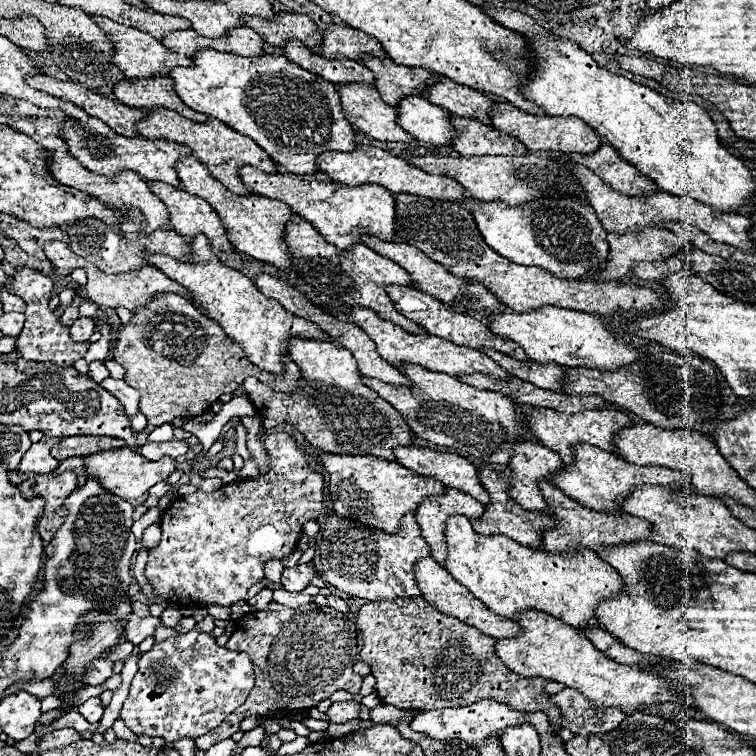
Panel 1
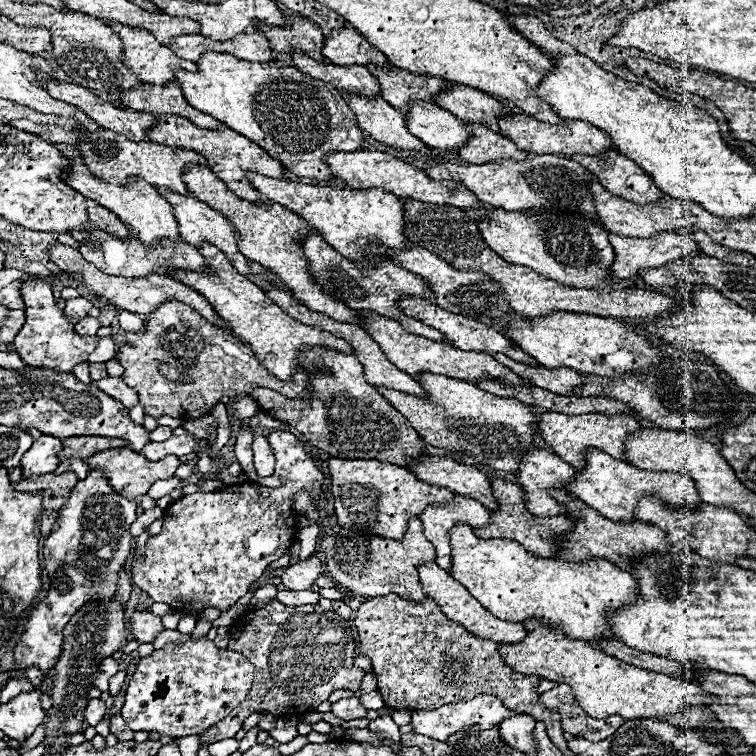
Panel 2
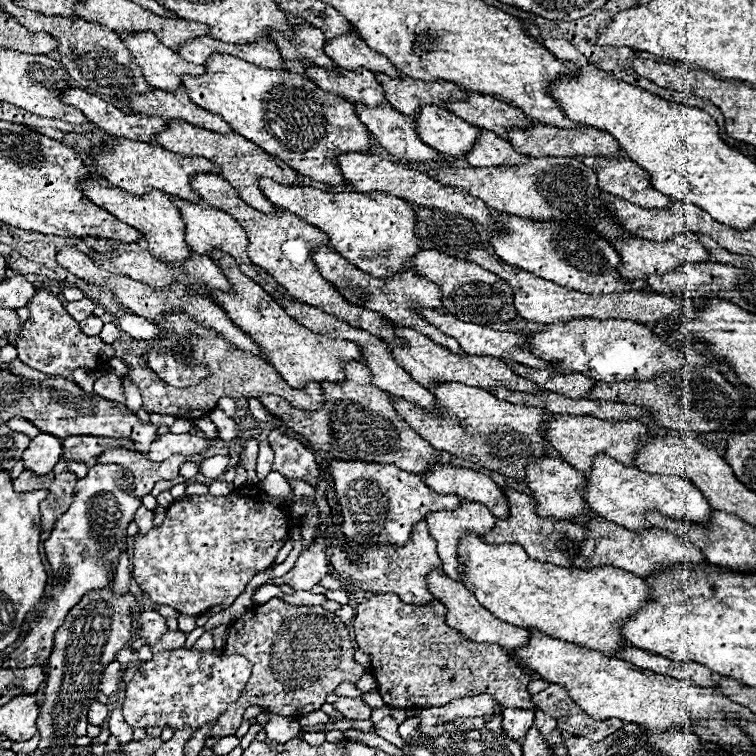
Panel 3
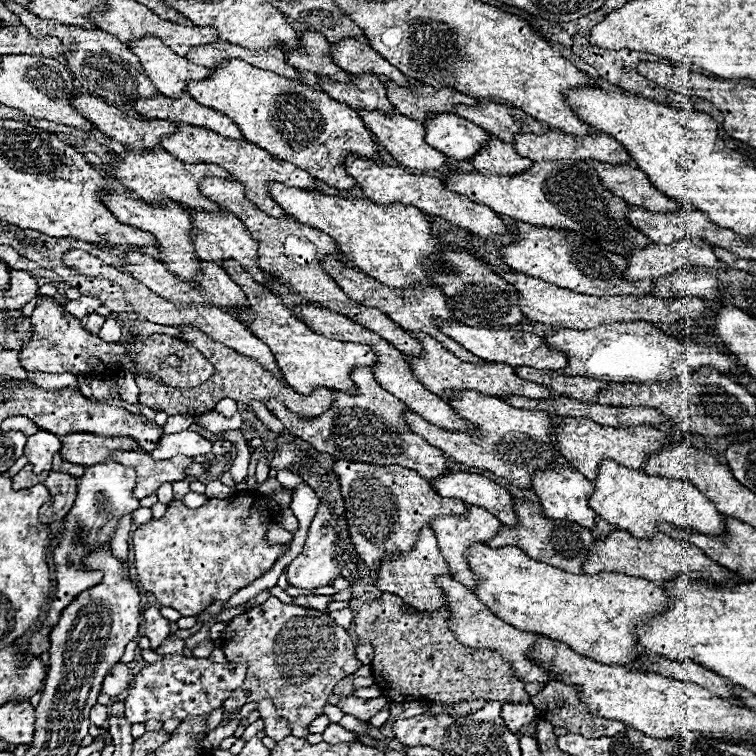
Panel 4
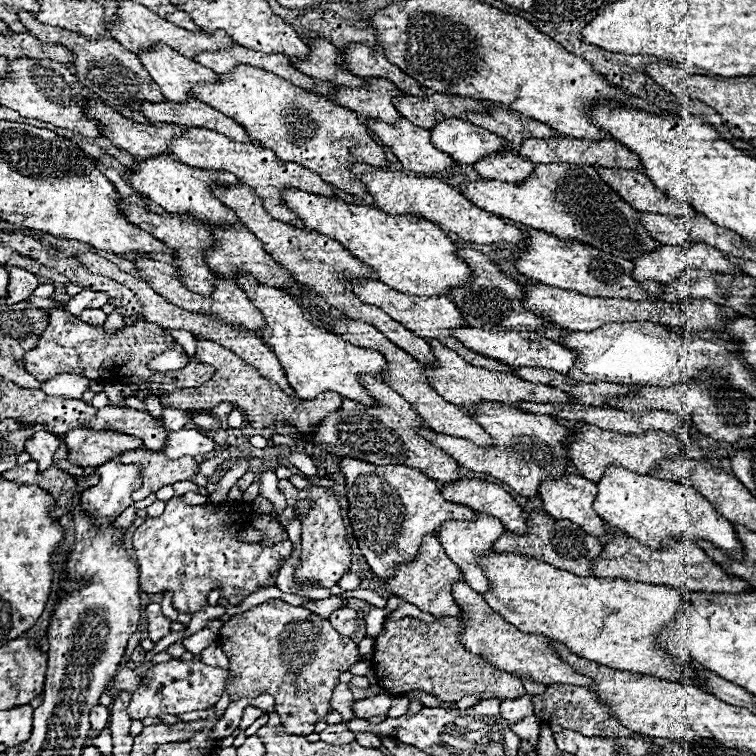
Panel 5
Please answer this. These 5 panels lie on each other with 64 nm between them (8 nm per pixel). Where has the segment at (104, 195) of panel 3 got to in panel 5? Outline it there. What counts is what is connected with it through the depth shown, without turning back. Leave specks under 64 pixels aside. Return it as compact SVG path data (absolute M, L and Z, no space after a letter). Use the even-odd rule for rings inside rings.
M124 198L118 202L118 210L130 224L150 232L154 238L158 238L160 242L164 242L168 248L174 250L172 258L176 262L176 272L180 274L180 280L184 282L184 286L188 286L188 290L192 290L196 294L210 294L212 292L212 278L214 276L212 276L210 268L206 266L206 262L202 260L202 250L212 246L212 236L204 224L194 222L192 218L182 216L182 214L154 214L154 212L146 210L144 206L128 202Z

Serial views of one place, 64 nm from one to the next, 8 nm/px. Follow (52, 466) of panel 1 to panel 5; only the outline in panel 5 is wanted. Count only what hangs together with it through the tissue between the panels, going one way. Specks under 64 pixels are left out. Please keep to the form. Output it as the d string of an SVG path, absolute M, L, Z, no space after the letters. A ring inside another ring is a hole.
M40 430L26 442L26 452L34 462L38 462L38 470L48 470L48 466L52 466L52 454L58 450L58 446L60 440L56 434Z

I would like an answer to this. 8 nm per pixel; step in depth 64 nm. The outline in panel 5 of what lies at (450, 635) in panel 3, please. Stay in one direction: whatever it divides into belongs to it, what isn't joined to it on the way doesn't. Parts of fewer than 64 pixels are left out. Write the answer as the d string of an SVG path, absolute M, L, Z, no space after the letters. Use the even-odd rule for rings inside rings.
M410 616L386 620L382 624L382 632L374 638L372 670L378 686L386 688L384 692L392 696L404 696L412 690L420 690L444 702L458 702L466 696L478 696L480 700L520 698L520 694L524 694L522 680L494 668L482 656L468 652L458 642L460 630L460 620L452 616L442 616L434 622L424 622Z

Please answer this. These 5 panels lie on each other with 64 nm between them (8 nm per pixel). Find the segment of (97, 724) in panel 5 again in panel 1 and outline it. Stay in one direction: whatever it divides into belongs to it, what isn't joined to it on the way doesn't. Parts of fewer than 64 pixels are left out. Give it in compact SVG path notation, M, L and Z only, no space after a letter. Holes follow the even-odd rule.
M100 696L86 700L82 706L78 706L78 712L80 712L80 714L82 714L82 716L84 716L84 718L86 718L90 724L96 724L96 722L100 722L100 718L102 718L102 712L104 712Z

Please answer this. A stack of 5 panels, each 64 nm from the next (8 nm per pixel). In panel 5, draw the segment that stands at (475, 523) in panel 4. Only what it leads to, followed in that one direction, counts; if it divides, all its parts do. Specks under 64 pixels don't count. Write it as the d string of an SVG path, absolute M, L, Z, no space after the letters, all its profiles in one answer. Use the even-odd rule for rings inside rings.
M476 514L476 522L444 522L444 526L440 526L438 530L438 540L444 546L444 552L452 558L452 562L456 562L456 566L460 566L462 572L462 580L472 586L472 590L476 592L486 592L488 590L488 578L484 576L482 568L476 564L476 556L482 552L488 552L492 548L492 544L504 534L504 526L502 522L496 522L496 518L488 518L488 514Z

